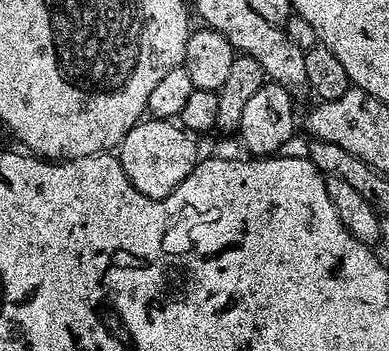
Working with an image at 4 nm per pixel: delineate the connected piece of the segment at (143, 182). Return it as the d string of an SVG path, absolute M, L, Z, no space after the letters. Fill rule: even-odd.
M148 117L124 136L117 147L117 157L125 176L146 198L164 198L174 192L193 172L201 153L195 147L196 139L174 121Z

